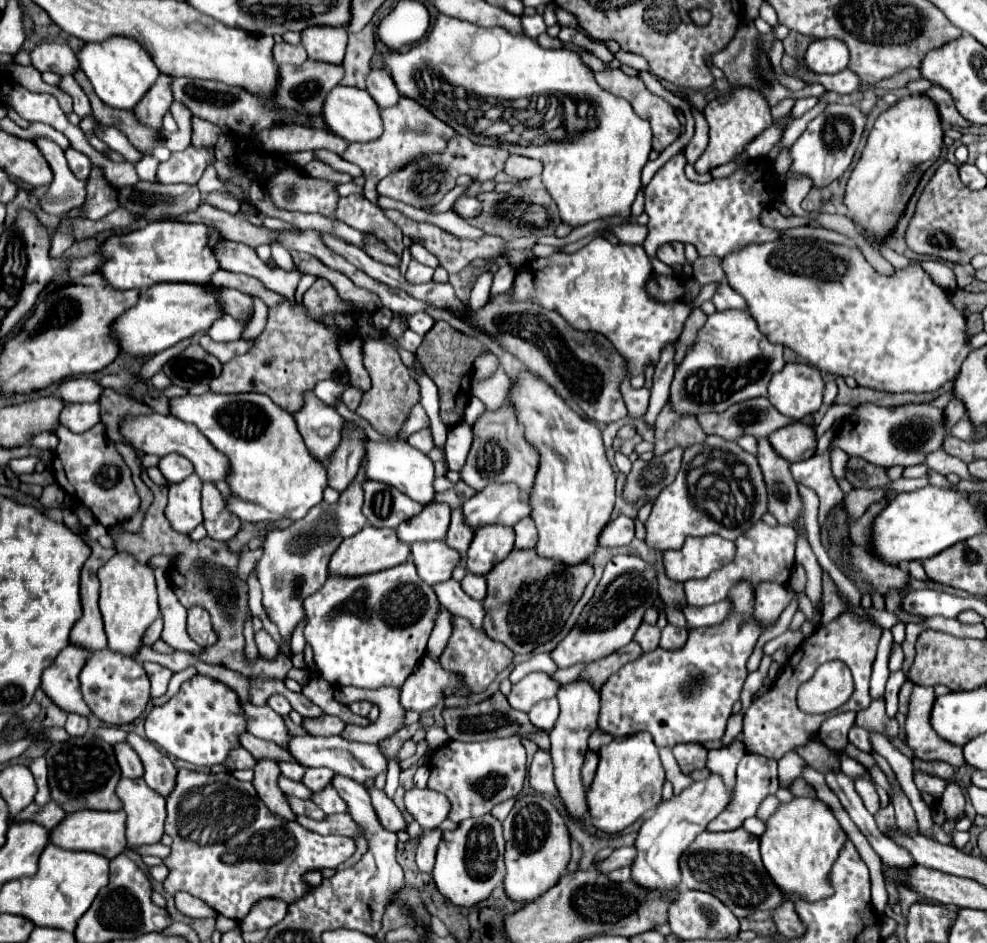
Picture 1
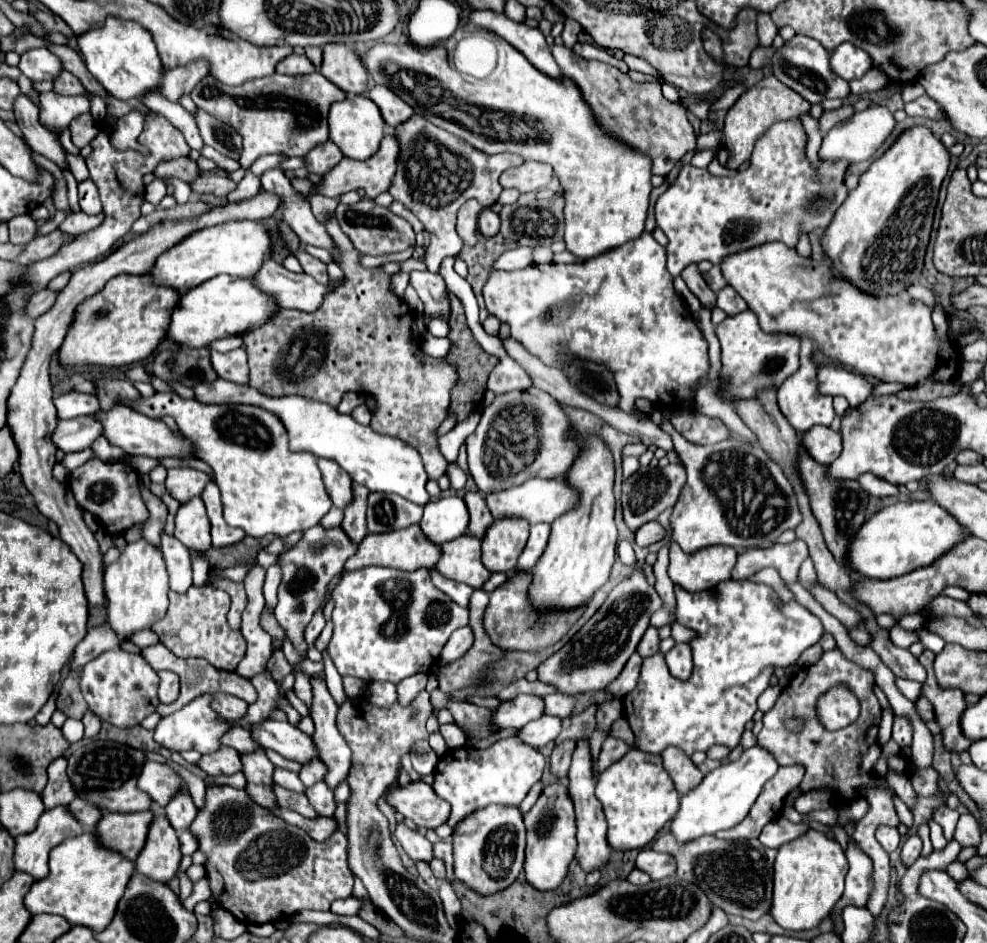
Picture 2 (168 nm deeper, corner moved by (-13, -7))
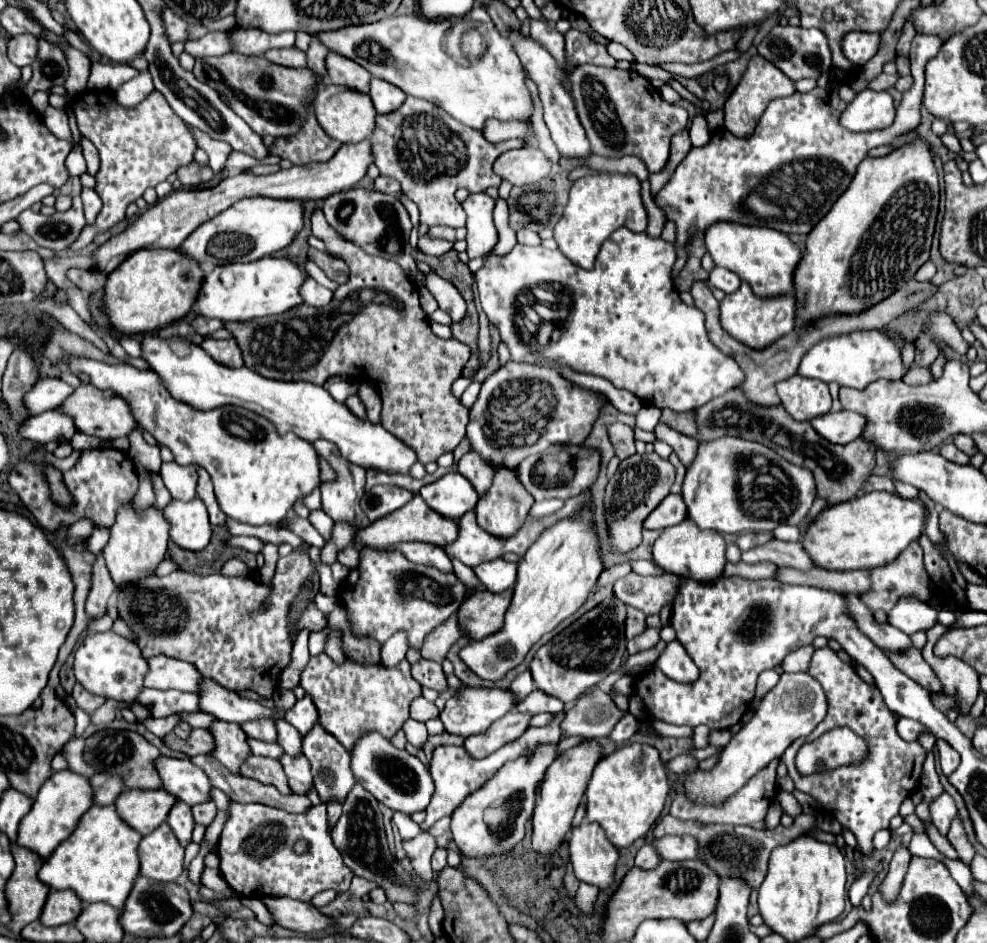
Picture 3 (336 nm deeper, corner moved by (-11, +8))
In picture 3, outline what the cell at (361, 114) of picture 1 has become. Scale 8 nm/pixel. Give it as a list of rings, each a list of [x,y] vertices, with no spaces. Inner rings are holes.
[[[326,84],[316,94],[314,112],[316,112],[316,118],[318,118],[320,126],[328,132],[328,136],[332,136],[338,142],[362,142],[364,138],[372,136],[376,108],[372,104],[370,96],[364,94],[364,92],[356,92],[356,90],[350,90],[350,88],[340,88],[340,86]]]

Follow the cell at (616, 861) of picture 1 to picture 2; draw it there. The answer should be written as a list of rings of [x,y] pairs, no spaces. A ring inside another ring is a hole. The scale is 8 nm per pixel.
[[[644,849],[638,853],[636,867],[648,873],[652,879],[664,879],[676,873],[676,859],[668,853],[658,853],[652,849]]]

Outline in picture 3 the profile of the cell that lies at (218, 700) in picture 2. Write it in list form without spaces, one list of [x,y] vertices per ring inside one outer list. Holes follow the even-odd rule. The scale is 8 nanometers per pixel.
[[[152,656],[148,664],[150,672],[144,678],[144,686],[154,690],[176,688],[182,692],[200,692],[200,684],[206,678],[194,664],[168,656]]]

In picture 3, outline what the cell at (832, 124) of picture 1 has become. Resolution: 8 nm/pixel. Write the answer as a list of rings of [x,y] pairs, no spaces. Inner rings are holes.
[[[864,90],[840,114],[840,126],[850,132],[874,132],[894,122],[894,100],[888,92]]]

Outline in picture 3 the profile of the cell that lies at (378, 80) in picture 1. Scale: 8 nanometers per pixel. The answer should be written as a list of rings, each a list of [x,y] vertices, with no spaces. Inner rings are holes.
[[[372,78],[370,80],[370,98],[374,102],[374,108],[378,114],[384,114],[384,112],[392,112],[396,108],[400,108],[400,104],[404,102],[406,94],[388,84],[386,80],[380,80],[380,78]]]

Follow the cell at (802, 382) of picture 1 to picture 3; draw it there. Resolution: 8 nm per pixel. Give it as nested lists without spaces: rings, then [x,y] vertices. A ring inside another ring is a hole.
[[[794,374],[786,380],[776,382],[776,390],[782,406],[794,420],[812,420],[830,412],[832,398],[828,392],[828,384],[820,380]]]

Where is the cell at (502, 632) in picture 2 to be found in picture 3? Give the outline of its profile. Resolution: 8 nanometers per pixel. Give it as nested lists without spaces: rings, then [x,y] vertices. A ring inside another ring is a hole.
[[[482,590],[470,594],[458,610],[462,628],[468,630],[472,640],[482,640],[498,632],[504,626],[504,614],[510,606],[510,600],[512,600],[512,590],[504,590],[498,594]]]

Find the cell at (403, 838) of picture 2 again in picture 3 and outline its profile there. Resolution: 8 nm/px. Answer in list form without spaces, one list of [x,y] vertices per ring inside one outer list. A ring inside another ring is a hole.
[[[420,832],[416,838],[402,840],[404,850],[408,852],[408,858],[412,862],[412,868],[422,876],[422,878],[432,878],[432,868],[430,868],[430,858],[432,852],[436,850],[436,840],[428,832]]]

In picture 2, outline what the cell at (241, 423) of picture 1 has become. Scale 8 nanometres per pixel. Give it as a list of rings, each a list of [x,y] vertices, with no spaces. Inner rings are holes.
[[[154,393],[152,397],[140,397],[134,401],[120,399],[120,403],[134,407],[152,419],[172,417],[176,421],[180,433],[192,443],[194,457],[212,467],[214,483],[222,493],[224,519],[230,527],[238,527],[256,539],[268,533],[286,537],[294,531],[314,527],[330,511],[332,503],[322,483],[322,475],[316,463],[318,459],[312,453],[292,453],[288,449],[286,429],[276,415],[270,415],[268,411],[252,405],[202,405],[194,399],[182,399],[176,393]]]

